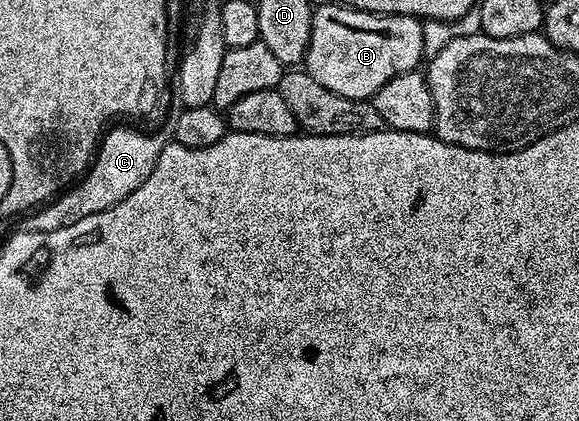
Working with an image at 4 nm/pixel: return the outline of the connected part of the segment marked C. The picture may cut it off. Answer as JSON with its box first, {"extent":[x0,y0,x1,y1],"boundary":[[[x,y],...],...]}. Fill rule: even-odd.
{"extent":[21,94,184,232],"boundary":[[[176,94],[171,96],[171,103],[166,123],[152,135],[130,129],[128,125],[116,125],[102,137],[90,167],[72,186],[61,192],[52,202],[27,214],[21,223],[21,230],[26,232],[55,232],[56,229],[67,228],[90,217],[94,213],[103,212],[113,204],[118,204],[126,196],[147,180],[159,159],[160,153],[174,136],[175,123],[183,112],[184,105]]]}

